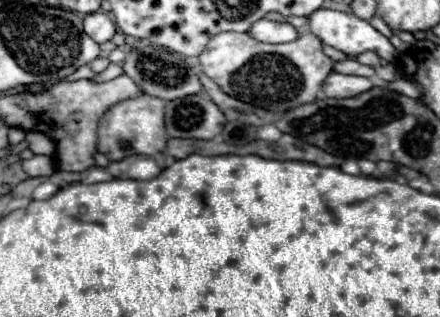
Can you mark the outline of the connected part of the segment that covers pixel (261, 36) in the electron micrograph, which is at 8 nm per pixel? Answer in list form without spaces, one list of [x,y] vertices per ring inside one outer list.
[[[268,19],[256,21],[248,33],[254,35],[254,39],[264,41],[264,43],[288,43],[300,37],[300,31],[292,27],[290,23],[286,21],[278,23],[278,21],[268,21]]]

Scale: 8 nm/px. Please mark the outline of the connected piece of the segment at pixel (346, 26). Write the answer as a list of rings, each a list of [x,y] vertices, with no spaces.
[[[316,9],[312,15],[308,15],[308,29],[322,43],[332,45],[334,49],[340,49],[340,51],[344,51],[350,57],[356,57],[356,55],[360,55],[364,51],[374,51],[374,53],[378,53],[386,61],[396,61],[398,59],[398,51],[392,47],[392,43],[382,33],[378,33],[368,21],[354,19],[354,15],[348,15],[348,13],[342,13],[342,11]]]

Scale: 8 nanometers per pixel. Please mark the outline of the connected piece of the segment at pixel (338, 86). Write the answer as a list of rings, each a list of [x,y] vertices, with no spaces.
[[[330,73],[322,85],[322,93],[326,97],[344,99],[350,95],[360,95],[362,91],[368,91],[372,87],[372,81],[366,77],[354,77],[354,75],[340,75]]]

